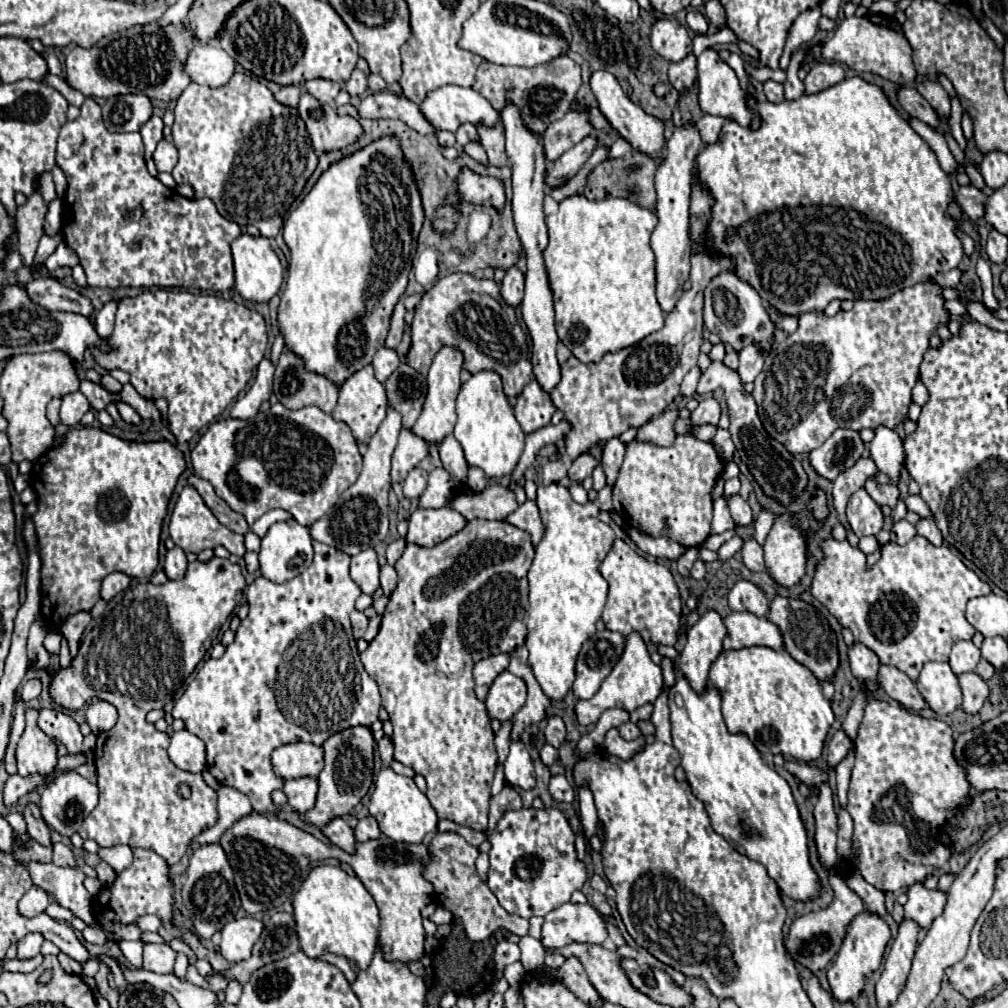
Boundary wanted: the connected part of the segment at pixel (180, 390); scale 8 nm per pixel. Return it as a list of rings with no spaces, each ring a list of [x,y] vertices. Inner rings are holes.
[[[144,291],[138,297],[118,301],[114,331],[106,339],[112,347],[108,353],[96,345],[90,347],[94,361],[100,367],[118,367],[130,375],[134,389],[146,399],[164,397],[168,401],[168,429],[178,443],[190,441],[202,427],[208,427],[248,385],[254,369],[264,357],[266,323],[260,313],[222,299],[216,295],[192,295],[188,291]]]

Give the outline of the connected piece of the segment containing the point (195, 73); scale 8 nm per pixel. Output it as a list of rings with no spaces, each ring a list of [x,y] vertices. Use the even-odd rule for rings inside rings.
[[[196,43],[184,65],[184,73],[198,85],[220,87],[236,71],[234,59],[218,43]]]

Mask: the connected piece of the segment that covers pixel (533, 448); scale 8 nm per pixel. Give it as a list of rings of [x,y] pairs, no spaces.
[[[560,421],[558,425],[546,425],[546,427],[530,433],[530,435],[526,435],[524,453],[522,453],[522,457],[520,457],[520,461],[518,461],[518,465],[516,465],[514,473],[512,473],[512,479],[510,479],[510,483],[508,483],[508,489],[510,489],[510,491],[514,491],[514,487],[518,485],[518,481],[522,481],[524,471],[526,471],[528,465],[534,461],[534,457],[538,455],[538,451],[540,451],[542,447],[546,447],[546,445],[556,443],[558,439],[562,439],[562,437],[566,435],[568,427],[570,427],[570,425],[568,425],[566,421]]]

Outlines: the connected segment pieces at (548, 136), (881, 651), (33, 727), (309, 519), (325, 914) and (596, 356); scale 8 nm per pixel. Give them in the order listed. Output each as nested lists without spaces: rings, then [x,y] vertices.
[[[582,109],[568,111],[564,115],[564,119],[550,123],[542,137],[548,159],[556,161],[562,153],[572,149],[576,143],[580,143],[592,131],[594,131],[594,127],[588,121],[588,111],[582,111]]]
[[[920,535],[906,545],[896,545],[890,541],[882,545],[884,555],[874,567],[866,567],[866,555],[852,547],[846,539],[824,539],[820,549],[822,559],[816,565],[810,585],[812,597],[816,597],[840,621],[842,627],[850,629],[858,643],[872,649],[880,657],[880,663],[894,665],[912,681],[918,679],[918,673],[926,661],[948,661],[952,645],[958,641],[968,641],[976,633],[976,629],[964,617],[966,603],[972,597],[988,595],[990,585],[970,571],[946,545],[934,547]]]
[[[26,709],[26,729],[16,747],[18,775],[40,775],[44,779],[44,787],[54,781],[54,769],[58,761],[56,743],[52,737],[44,735],[38,727],[38,709]]]
[[[282,403],[270,407],[268,413],[258,413],[252,419],[224,419],[212,423],[206,433],[198,439],[190,453],[194,473],[206,479],[218,497],[222,497],[236,513],[242,513],[252,525],[268,509],[286,509],[294,519],[310,527],[318,521],[338,499],[338,495],[358,479],[362,455],[352,439],[346,423],[334,421],[332,415],[322,413],[318,407],[304,407],[298,411],[286,409]]]
[[[334,865],[314,867],[300,891],[294,895],[292,905],[296,933],[300,937],[302,951],[308,957],[320,957],[324,953],[342,955],[352,963],[354,971],[362,971],[370,965],[378,945],[380,915],[372,895],[358,877],[350,877],[342,867]]]
[[[572,195],[560,203],[560,209],[546,217],[548,245],[542,251],[548,285],[554,297],[556,333],[572,355],[584,363],[598,363],[606,353],[636,345],[650,333],[662,329],[664,315],[656,301],[656,271],[650,235],[656,227],[656,213],[638,207],[628,199],[588,201]]]

